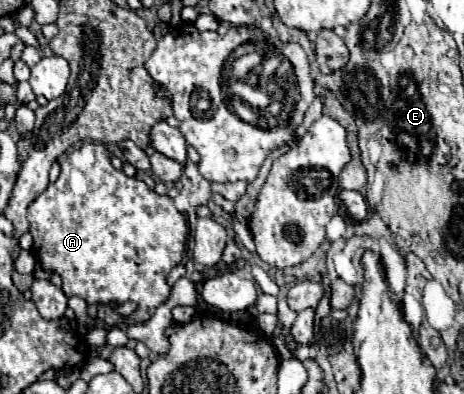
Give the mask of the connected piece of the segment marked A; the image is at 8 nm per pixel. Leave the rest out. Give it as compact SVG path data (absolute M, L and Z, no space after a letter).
M87 142L87 144L83 144L81 148L73 150L73 152L63 160L59 178L57 178L41 196L37 196L37 200L29 206L27 220L29 220L29 224L31 224L29 232L31 232L31 236L33 236L33 248L31 248L31 252L33 252L35 258L37 258L35 270L45 270L45 272L49 272L49 274L51 274L51 272L57 272L57 274L61 276L61 280L63 280L63 292L65 292L67 298L71 298L71 296L81 296L83 300L87 300L87 304L97 304L97 306L99 306L99 304L117 306L117 304L125 304L125 302L131 300L131 302L135 302L135 304L139 306L137 312L133 312L133 322L143 322L143 320L147 320L147 318L155 312L155 308L161 306L161 304L169 298L171 288L169 288L169 284L165 282L165 278L167 278L167 274L169 274L175 266L181 264L183 254L185 254L185 232L187 232L185 216L177 212L177 208L175 208L175 204L173 204L173 200L171 200L169 196L159 196L159 194L155 194L153 190L149 190L149 188L145 186L145 182L141 182L141 180L137 180L137 178L129 178L129 176L125 176L121 170L115 170L113 164L111 164L109 152L107 152L107 148L105 148L103 144L91 144L91 142Z

